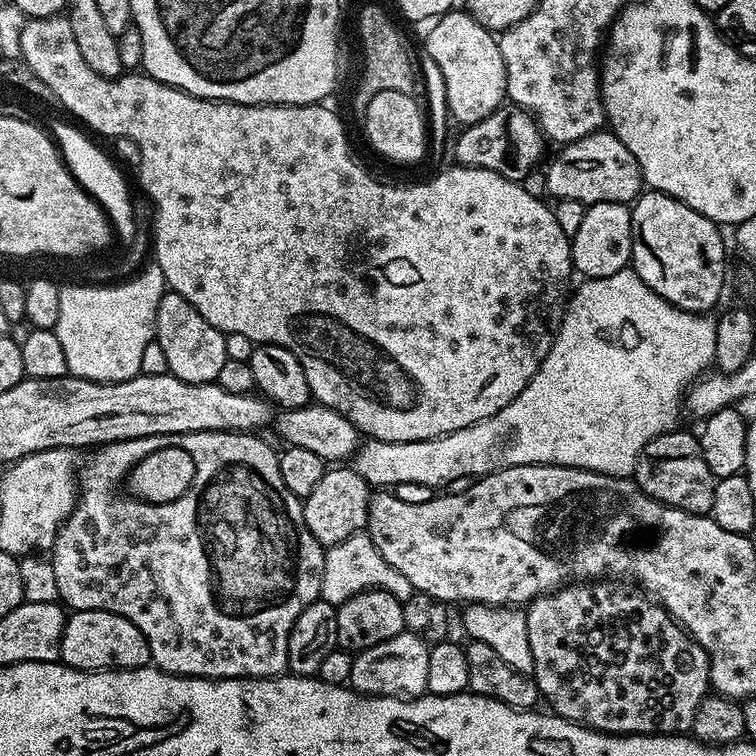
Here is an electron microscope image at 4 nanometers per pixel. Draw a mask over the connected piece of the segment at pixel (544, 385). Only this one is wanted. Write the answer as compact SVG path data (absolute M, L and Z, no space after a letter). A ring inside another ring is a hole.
M625 270L618 274L610 274L606 278L585 279L580 289L571 293L564 309L564 318L560 322L560 328L556 331L554 342L550 346L550 354L538 366L534 378L514 398L514 402L507 404L498 414L486 418L482 422L474 422L474 426L466 426L462 430L454 430L445 436L430 438L422 442L382 442L371 438L365 439L359 445L356 453L350 460L350 466L370 486L395 486L402 482L418 482L422 486L430 486L434 490L444 490L455 485L457 480L468 480L487 476L489 472L497 468L514 464L557 464L567 468L585 468L591 472L601 472L607 476L631 477L636 471L636 463L640 460L640 453L645 446L656 436L661 436L673 431L682 416L682 405L686 400L686 393L690 385L699 380L713 367L714 364L714 338L716 337L716 322L711 315L698 312L683 312L681 308L675 308L670 302L666 302L638 274L631 270Z

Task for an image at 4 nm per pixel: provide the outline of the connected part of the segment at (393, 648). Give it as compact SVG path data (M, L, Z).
M407 630L399 632L394 638L386 638L386 642L378 642L378 646L370 646L366 651L353 655L348 684L366 696L423 696L428 692L426 669L430 667L429 647L428 641L421 636Z

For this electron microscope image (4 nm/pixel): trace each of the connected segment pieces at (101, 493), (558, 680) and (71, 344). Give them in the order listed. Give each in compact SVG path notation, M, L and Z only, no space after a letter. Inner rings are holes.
M198 430L190 434L178 434L177 436L143 436L142 438L134 438L133 440L115 440L112 444L101 444L91 449L88 461L81 463L78 468L78 499L76 507L72 509L68 520L64 523L60 532L56 536L56 543L50 549L50 561L53 566L55 581L58 586L58 596L61 601L69 609L81 612L82 610L106 610L118 614L122 618L126 618L130 622L134 622L134 626L138 626L138 630L142 630L142 634L146 638L146 642L150 646L150 654L152 655L151 663L155 667L160 668L164 672L173 672L176 676L201 676L207 680L221 680L222 678L238 678L239 676L282 676L288 672L288 639L290 638L290 630L294 626L294 622L298 618L298 614L302 614L302 610L306 610L306 606L310 606L315 600L320 599L320 587L322 586L322 578L324 577L324 553L325 545L319 544L314 538L314 534L310 534L310 530L304 521L304 506L301 497L290 494L290 490L286 490L286 482L282 482L282 470L278 470L278 462L280 461L277 449L272 449L264 440L259 440L259 435L250 432L223 432L222 430ZM171 444L174 447L181 447L186 450L194 458L194 478L192 486L186 490L184 494L176 501L166 502L165 504L150 503L145 500L135 499L131 495L123 494L119 496L116 493L116 483L123 481L140 460L146 458L152 451L166 447Z
M572 582L567 586L558 588L554 592L547 592L544 596L537 596L531 604L527 605L526 630L530 634L530 654L534 654L532 672L536 681L536 689L546 701L547 707L555 715L573 720L576 724L583 724L585 728L597 728L600 732L613 732L615 736L670 736L684 734L691 729L694 714L698 714L698 706L710 692L708 678L708 655L697 640L693 640L685 629L673 620L666 609L653 597L637 590L632 586L625 586L620 582Z
M148 262L148 265L146 265L140 273L137 274L136 272L131 278L125 279L123 282L104 282L98 287L101 288L91 288L88 284L72 284L69 288L61 287L58 296L58 320L54 330L58 334L58 342L62 342L62 350L66 354L66 366L70 370L71 375L82 378L83 380L93 380L94 382L102 382L103 384L114 384L141 375L142 353L156 335L158 302L162 302L166 285L164 283L164 275L159 266L154 262Z

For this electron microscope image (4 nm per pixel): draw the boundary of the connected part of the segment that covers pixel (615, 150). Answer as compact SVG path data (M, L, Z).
M610 130L591 132L586 138L565 144L544 172L548 196L557 201L577 200L585 206L598 202L631 205L645 187L644 175L630 150Z

